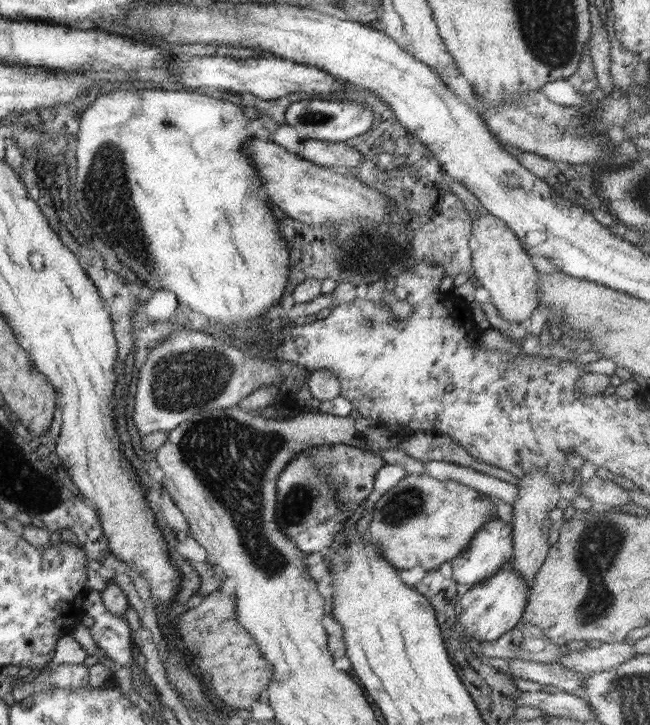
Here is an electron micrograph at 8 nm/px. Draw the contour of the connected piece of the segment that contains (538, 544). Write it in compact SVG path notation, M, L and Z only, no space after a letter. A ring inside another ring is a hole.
M540 468L532 470L526 477L516 478L515 480L518 493L516 502L511 505L513 517L510 528L513 539L513 558L509 561L509 564L512 564L512 570L518 572L518 576L530 588L536 572L544 564L551 547L550 543L548 543L548 534L553 523L550 520L550 511L556 508L556 504L562 496L559 492L559 486L545 472L540 472Z

